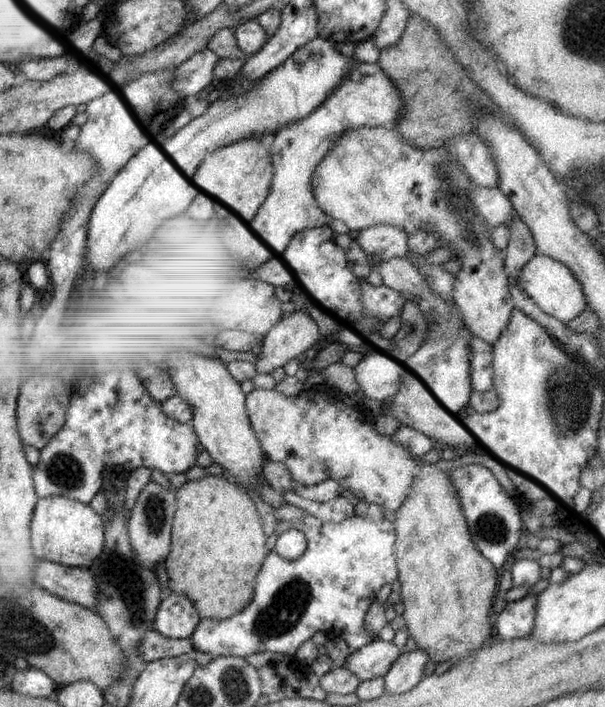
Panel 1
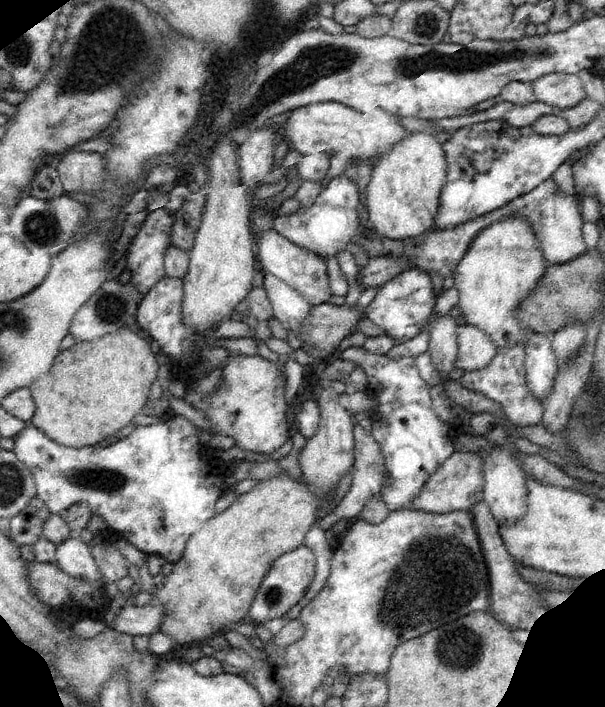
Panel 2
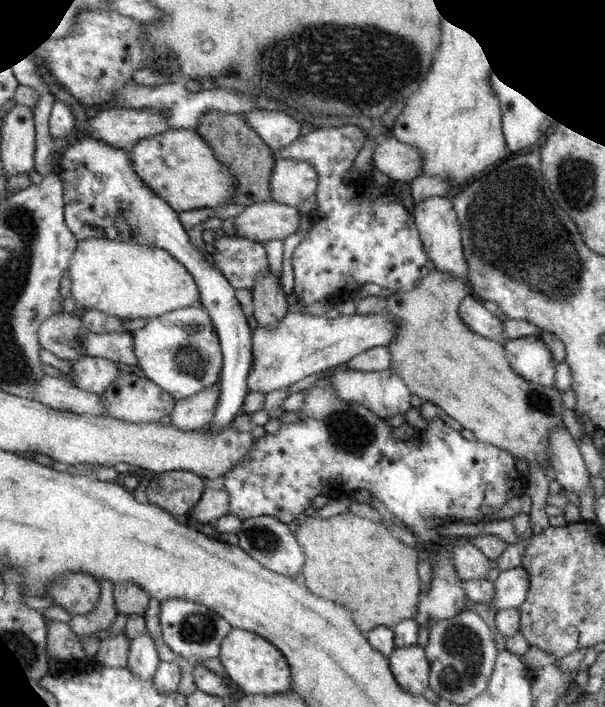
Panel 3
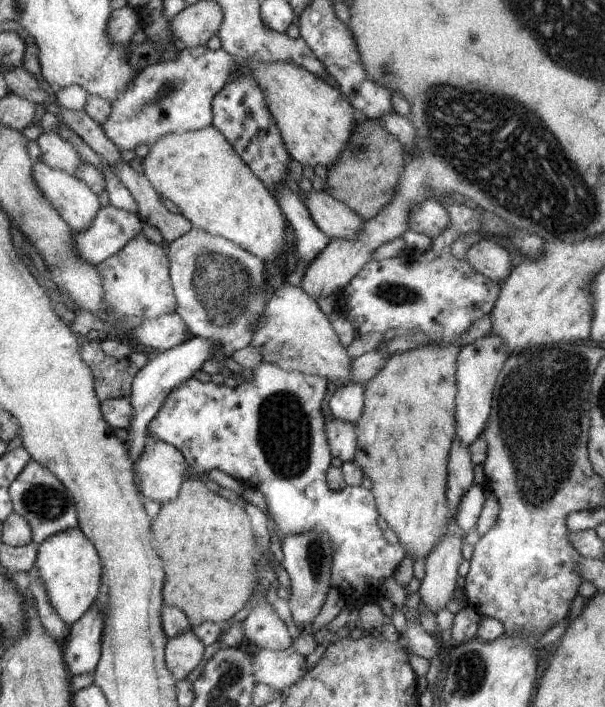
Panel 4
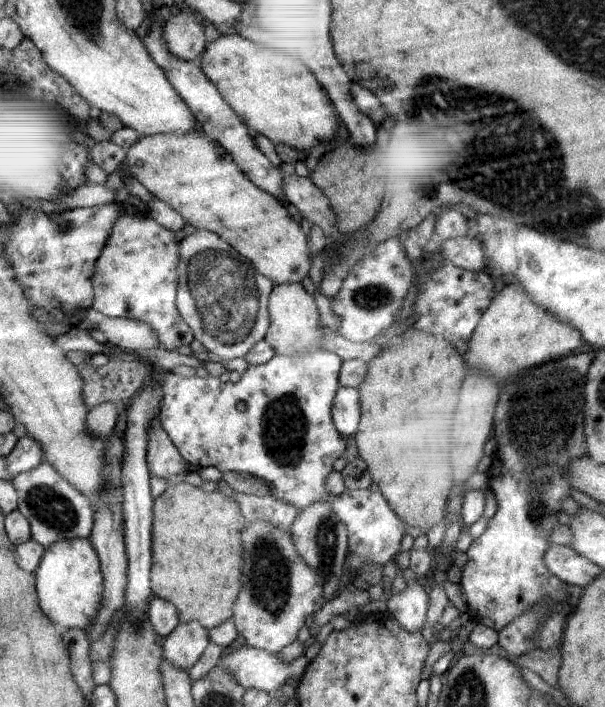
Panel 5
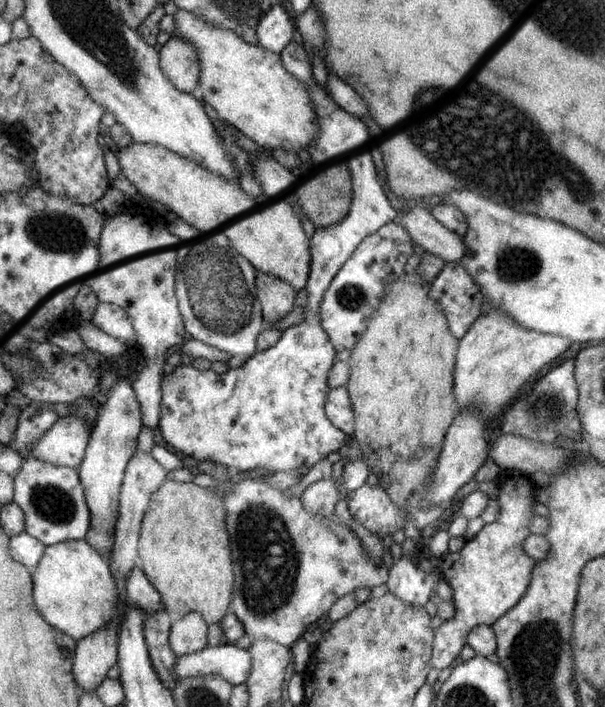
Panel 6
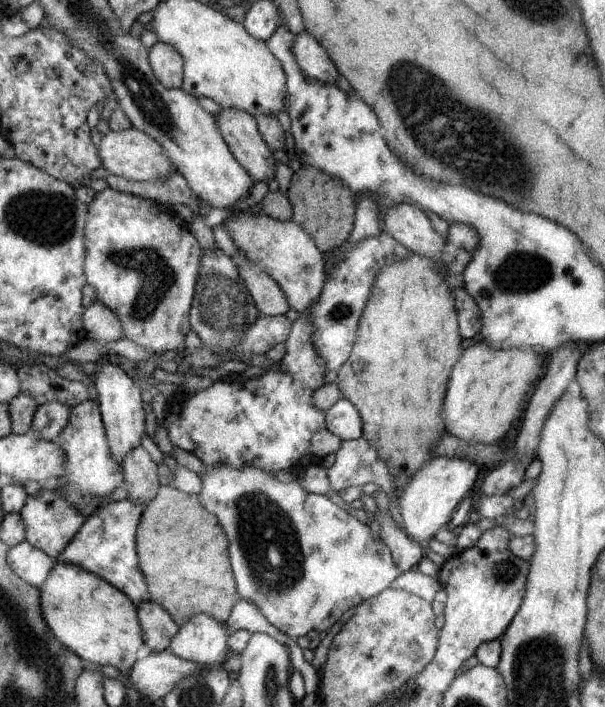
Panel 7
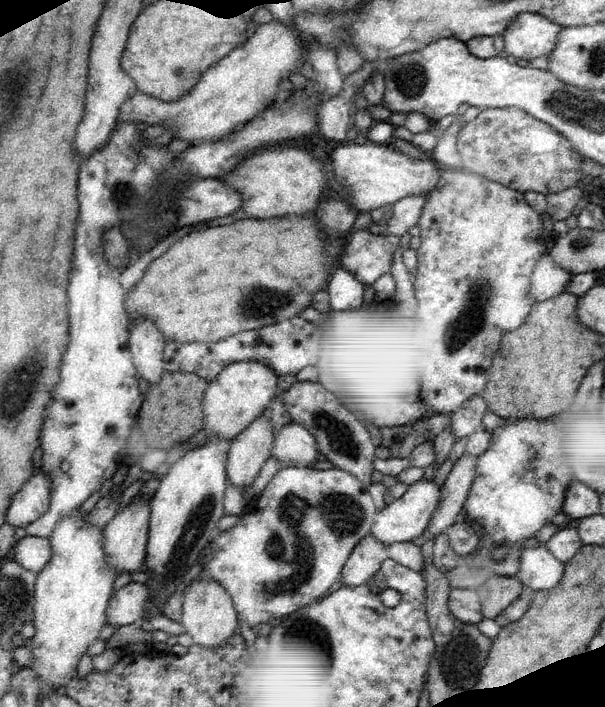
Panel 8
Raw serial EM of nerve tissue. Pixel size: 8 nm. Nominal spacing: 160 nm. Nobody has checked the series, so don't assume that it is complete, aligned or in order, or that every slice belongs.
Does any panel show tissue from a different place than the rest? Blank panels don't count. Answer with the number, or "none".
none

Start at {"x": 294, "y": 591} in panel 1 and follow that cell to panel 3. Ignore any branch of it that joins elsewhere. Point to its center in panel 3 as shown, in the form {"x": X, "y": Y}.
{"x": 338, "y": 448}

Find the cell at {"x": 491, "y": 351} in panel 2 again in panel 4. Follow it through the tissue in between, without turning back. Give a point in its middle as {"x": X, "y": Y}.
{"x": 429, "y": 217}

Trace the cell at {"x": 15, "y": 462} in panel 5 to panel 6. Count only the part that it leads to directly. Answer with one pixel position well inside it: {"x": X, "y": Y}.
{"x": 36, "y": 419}

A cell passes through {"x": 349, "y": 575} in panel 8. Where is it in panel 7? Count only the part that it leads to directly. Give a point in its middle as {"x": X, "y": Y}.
{"x": 101, "y": 324}

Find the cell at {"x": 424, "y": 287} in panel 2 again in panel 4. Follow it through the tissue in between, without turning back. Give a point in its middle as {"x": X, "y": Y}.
{"x": 310, "y": 242}

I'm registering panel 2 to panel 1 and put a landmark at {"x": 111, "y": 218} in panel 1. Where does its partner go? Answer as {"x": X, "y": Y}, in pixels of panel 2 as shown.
{"x": 285, "y": 121}

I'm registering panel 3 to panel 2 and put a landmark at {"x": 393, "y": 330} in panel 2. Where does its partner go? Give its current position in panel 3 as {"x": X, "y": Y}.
{"x": 276, "y": 273}

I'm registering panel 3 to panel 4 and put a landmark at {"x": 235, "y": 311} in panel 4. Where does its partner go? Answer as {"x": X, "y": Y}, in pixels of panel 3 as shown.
{"x": 224, "y": 365}

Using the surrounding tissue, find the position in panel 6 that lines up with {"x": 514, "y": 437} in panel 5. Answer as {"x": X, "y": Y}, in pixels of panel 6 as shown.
{"x": 512, "y": 433}

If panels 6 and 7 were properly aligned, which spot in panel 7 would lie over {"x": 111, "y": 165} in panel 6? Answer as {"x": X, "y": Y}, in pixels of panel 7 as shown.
{"x": 105, "y": 156}

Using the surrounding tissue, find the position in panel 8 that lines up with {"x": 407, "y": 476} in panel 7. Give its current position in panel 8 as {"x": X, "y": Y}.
{"x": 362, "y": 204}

